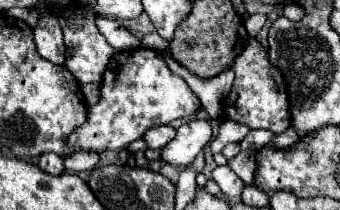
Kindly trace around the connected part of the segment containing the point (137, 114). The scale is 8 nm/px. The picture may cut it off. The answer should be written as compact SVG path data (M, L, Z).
M141 46L117 52L103 74L99 102L87 104L87 120L69 134L67 146L73 152L117 152L127 148L133 140L143 138L143 134L153 126L169 124L177 118L193 118L199 106L201 104L187 82L167 68L161 52Z

